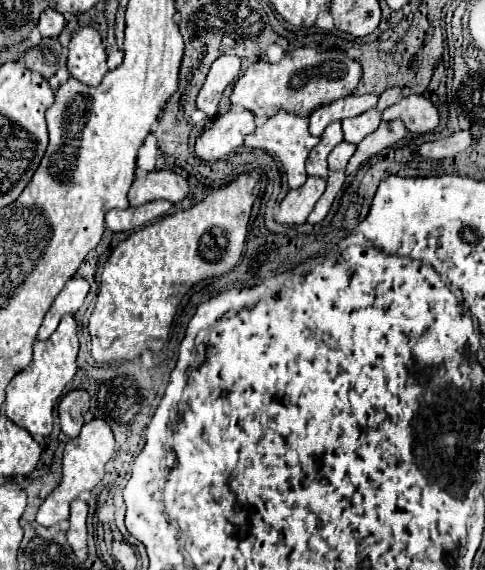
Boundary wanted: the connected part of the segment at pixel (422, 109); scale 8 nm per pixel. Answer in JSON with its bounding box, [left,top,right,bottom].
[382,95,438,133]

